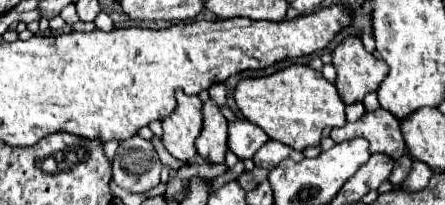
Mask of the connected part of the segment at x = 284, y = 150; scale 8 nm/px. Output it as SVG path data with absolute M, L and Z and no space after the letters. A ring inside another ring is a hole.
M267 141L255 155L253 155L253 161L257 167L263 167L263 169L273 169L277 167L277 163L281 163L281 159L293 159L293 161L301 161L303 159L303 153L291 149L289 145L285 143L279 143L279 141Z

